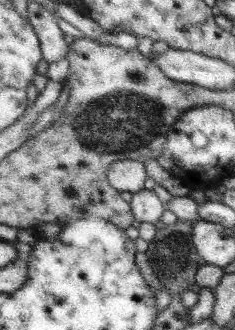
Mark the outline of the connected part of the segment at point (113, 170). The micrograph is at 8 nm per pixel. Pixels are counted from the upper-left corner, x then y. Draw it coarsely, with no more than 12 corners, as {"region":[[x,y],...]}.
{"region":[[118,161],[108,171],[109,183],[127,193],[143,190],[144,163]]}

